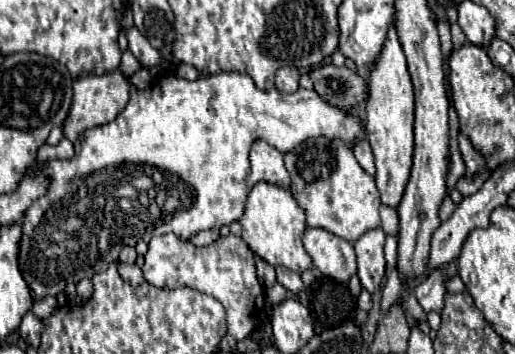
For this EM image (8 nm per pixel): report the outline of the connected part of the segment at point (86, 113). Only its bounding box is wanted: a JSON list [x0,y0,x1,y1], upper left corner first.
[63,69,127,141]

